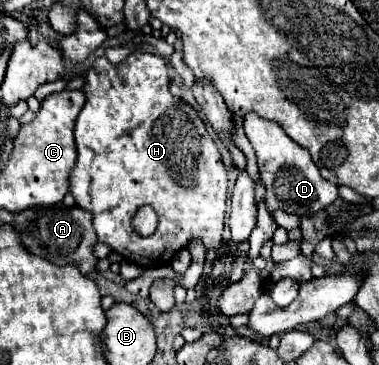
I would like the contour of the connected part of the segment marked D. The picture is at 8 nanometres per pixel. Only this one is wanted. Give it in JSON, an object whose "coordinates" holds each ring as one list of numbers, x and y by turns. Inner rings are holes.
{"coordinates":[[246,113,244,131,258,157,260,179,266,187,268,211,284,209,284,211,296,213,296,215,304,215,304,213,312,215,312,213,324,211,328,205,332,205,332,201,338,197,338,187,320,175,310,153,304,147,300,147,296,141,292,141,284,133,282,127,278,127,270,119,260,117,258,113]]}

